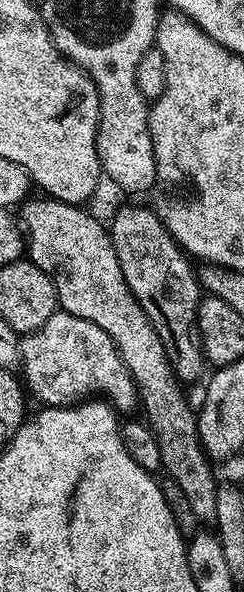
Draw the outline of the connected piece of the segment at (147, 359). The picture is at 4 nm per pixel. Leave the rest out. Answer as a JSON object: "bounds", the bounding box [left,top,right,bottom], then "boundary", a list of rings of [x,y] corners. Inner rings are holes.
{"bounds":[18,198,218,521],"boundary":[[[51,198],[40,199],[44,200],[25,199],[18,208],[27,259],[51,275],[63,311],[74,314],[74,318],[94,322],[98,330],[112,339],[116,353],[132,375],[139,407],[144,407],[143,419],[158,438],[158,450],[162,450],[161,469],[167,479],[178,482],[197,521],[214,521],[218,477],[212,473],[213,461],[200,445],[197,409],[184,397],[185,389],[166,358],[162,338],[158,338],[150,318],[146,318],[122,274],[109,229],[95,220],[87,207]]]}

